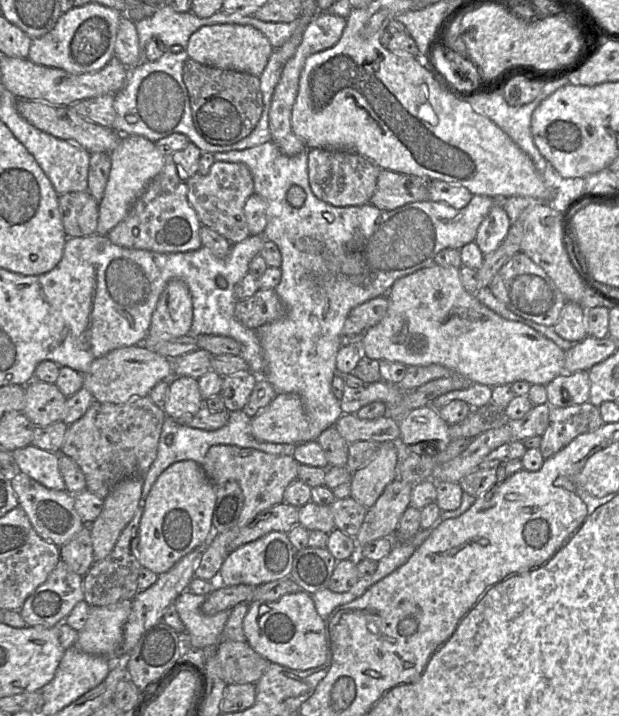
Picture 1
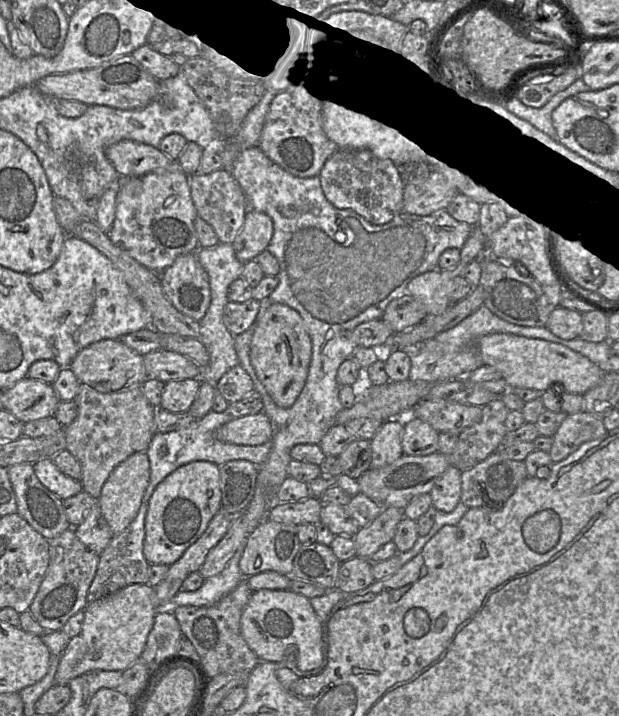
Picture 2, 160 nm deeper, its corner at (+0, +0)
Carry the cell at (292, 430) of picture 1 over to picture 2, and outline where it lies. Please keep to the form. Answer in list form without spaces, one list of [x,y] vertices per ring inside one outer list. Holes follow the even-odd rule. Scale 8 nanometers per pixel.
[[[263,412],[233,418],[216,431],[216,439],[230,444],[256,446],[270,442],[272,426]]]

